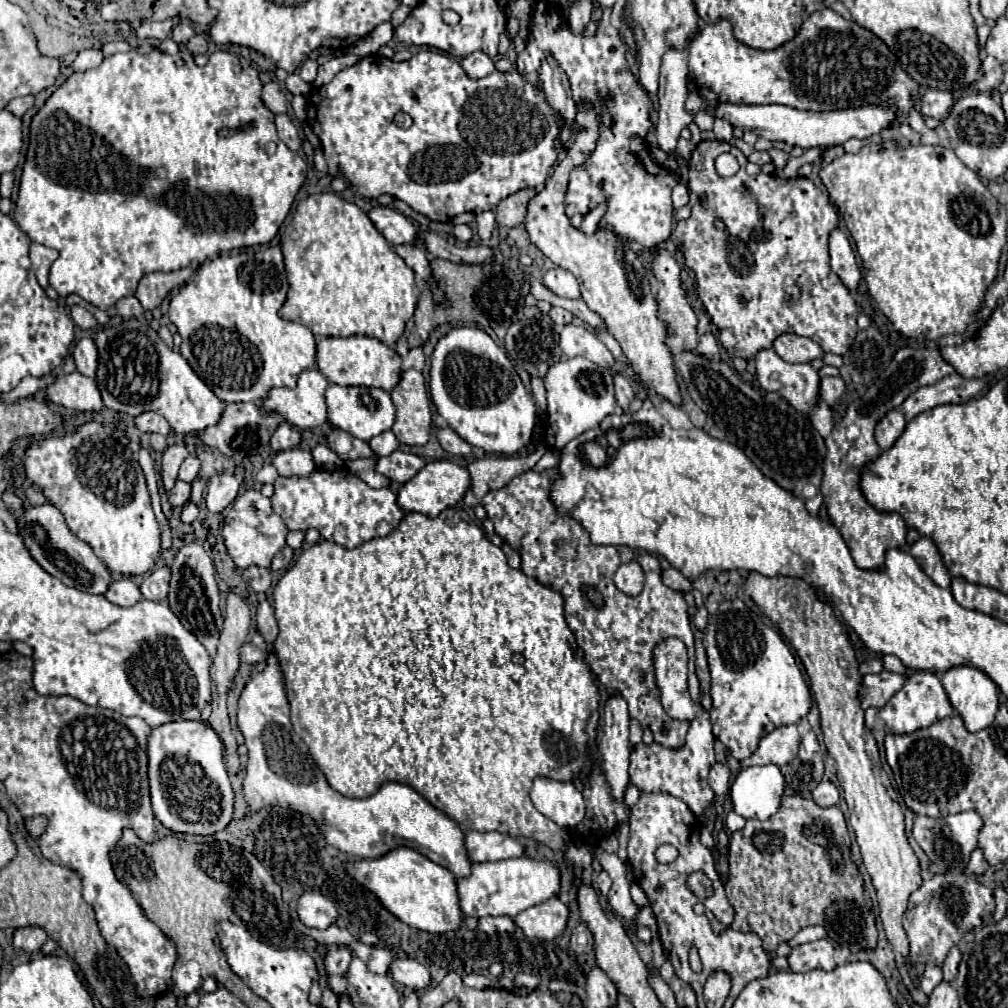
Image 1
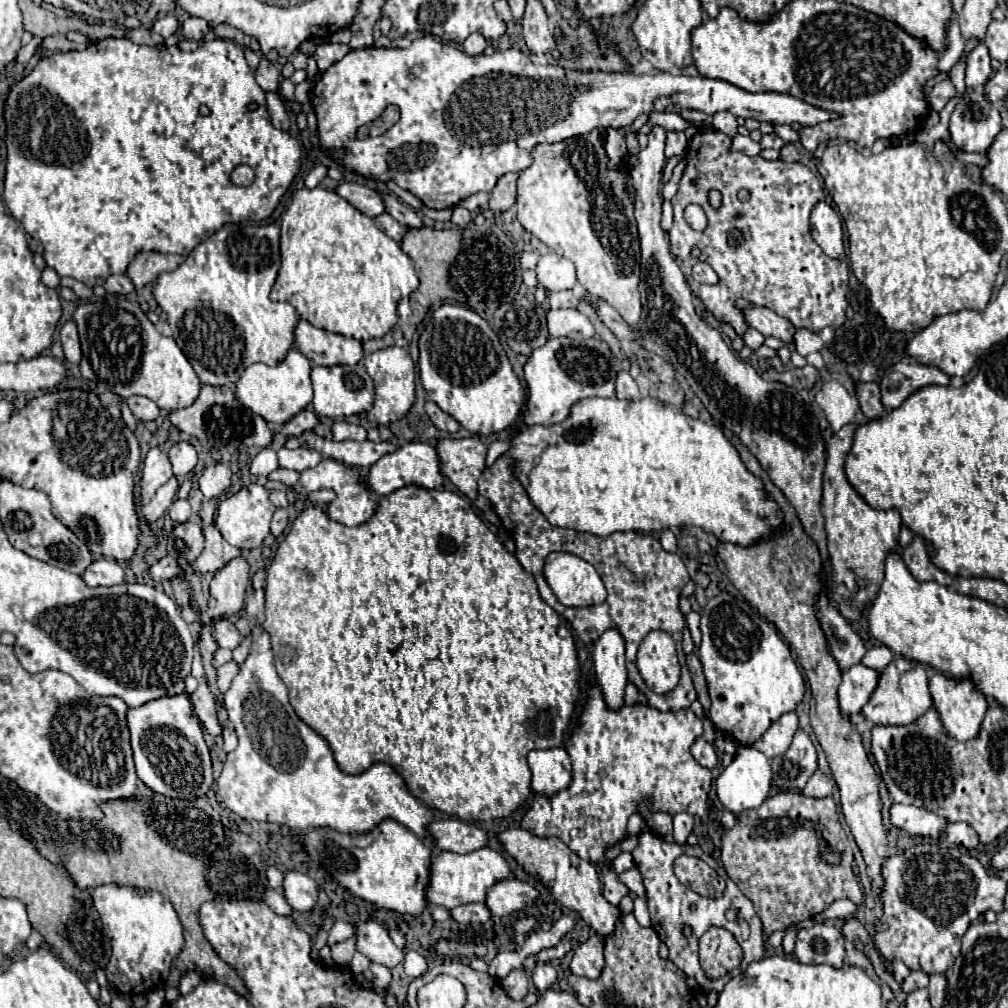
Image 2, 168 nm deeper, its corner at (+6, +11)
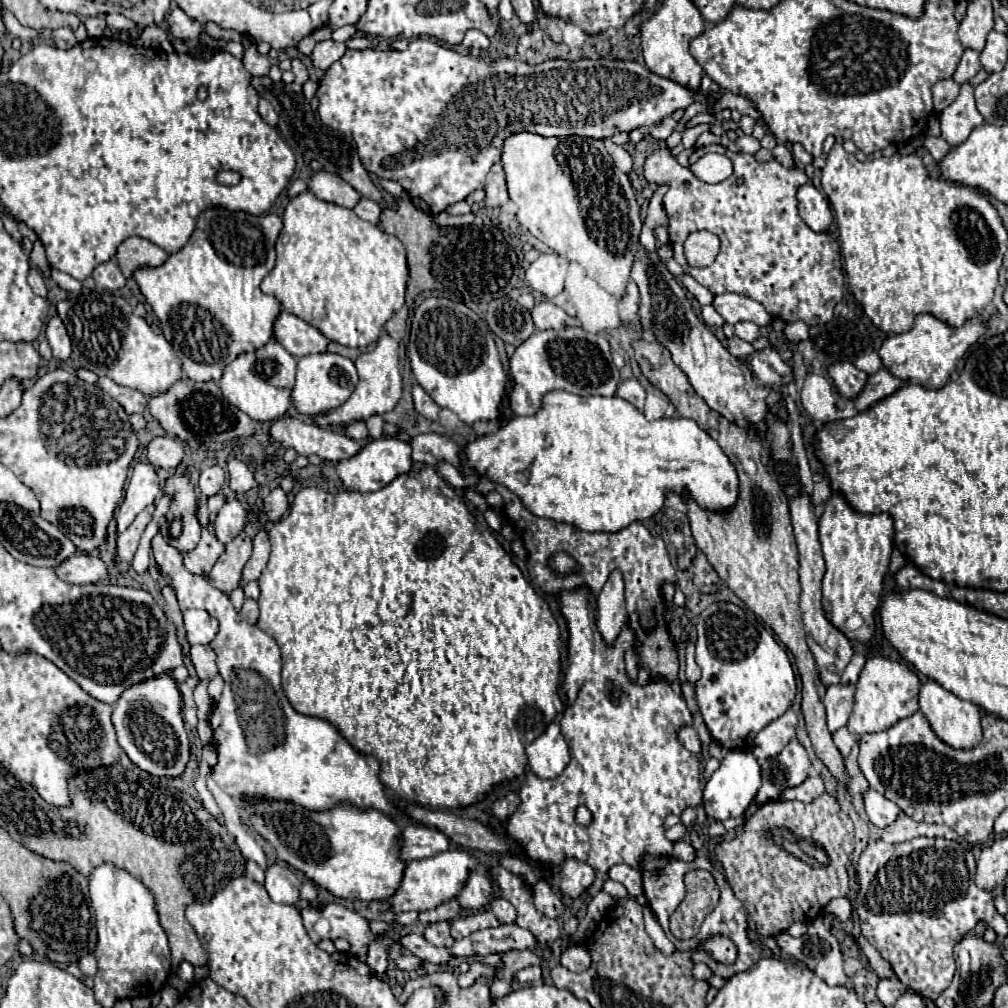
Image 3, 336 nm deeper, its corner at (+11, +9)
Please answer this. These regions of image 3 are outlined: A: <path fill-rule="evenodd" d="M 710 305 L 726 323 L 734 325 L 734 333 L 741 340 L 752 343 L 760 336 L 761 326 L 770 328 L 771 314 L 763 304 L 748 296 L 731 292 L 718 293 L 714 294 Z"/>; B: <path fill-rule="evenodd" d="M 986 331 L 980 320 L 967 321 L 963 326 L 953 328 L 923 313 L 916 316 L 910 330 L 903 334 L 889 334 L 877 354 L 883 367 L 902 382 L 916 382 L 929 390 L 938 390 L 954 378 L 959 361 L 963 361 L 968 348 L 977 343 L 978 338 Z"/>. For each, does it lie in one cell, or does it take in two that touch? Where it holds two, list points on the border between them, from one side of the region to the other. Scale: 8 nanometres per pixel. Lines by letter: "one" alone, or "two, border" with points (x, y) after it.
A: two, border (734, 325), (739, 320), (748, 320), (759, 327)
B: one

